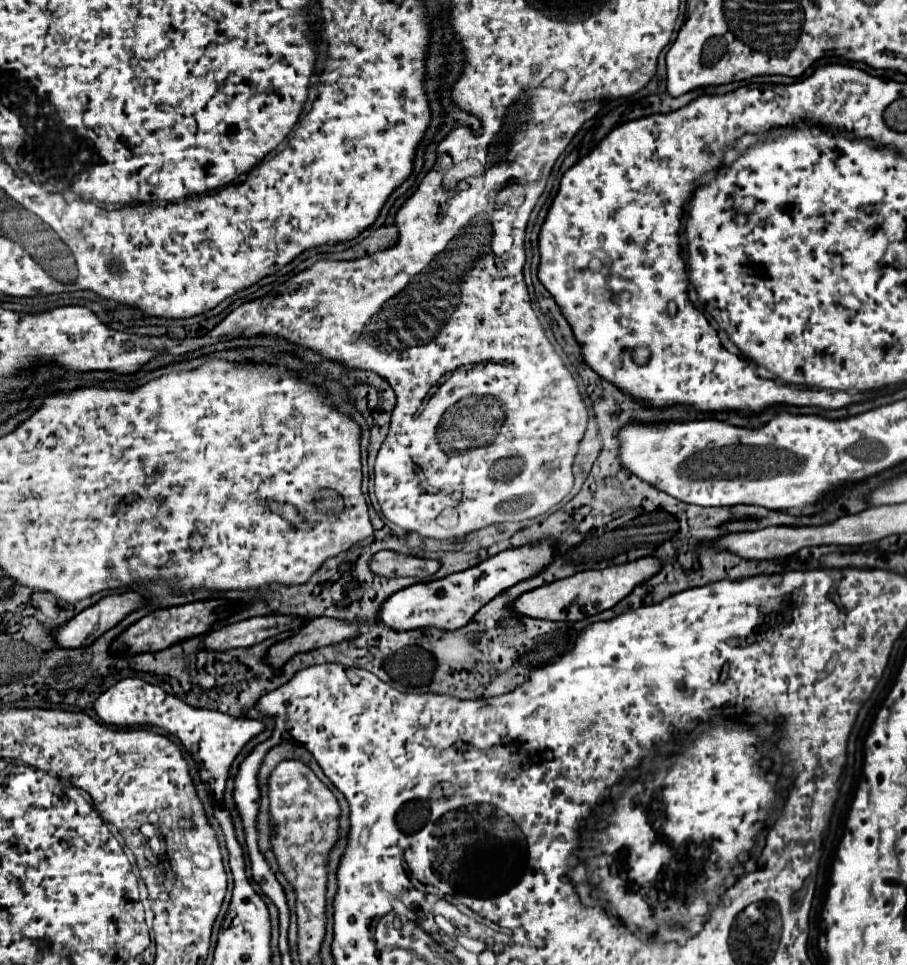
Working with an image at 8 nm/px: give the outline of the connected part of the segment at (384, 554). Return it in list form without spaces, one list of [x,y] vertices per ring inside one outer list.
[[[378,551],[370,559],[370,571],[380,577],[418,577],[426,579],[438,571],[440,563],[430,559],[418,559],[400,555],[394,551]]]

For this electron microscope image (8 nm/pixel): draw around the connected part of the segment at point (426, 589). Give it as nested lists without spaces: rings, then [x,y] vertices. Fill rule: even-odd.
[[[540,541],[534,545],[524,545],[518,549],[502,551],[476,567],[460,573],[452,573],[444,579],[430,583],[416,583],[390,595],[378,611],[378,621],[392,631],[412,631],[420,627],[436,627],[442,631],[462,629],[488,601],[492,601],[504,589],[536,575],[552,559],[552,541]]]

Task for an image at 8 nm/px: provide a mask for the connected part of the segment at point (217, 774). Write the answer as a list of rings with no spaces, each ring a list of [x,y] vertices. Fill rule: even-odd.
[[[122,679],[116,685],[112,685],[108,691],[104,691],[96,703],[94,703],[96,715],[106,723],[114,727],[130,727],[130,725],[142,725],[142,727],[158,727],[168,731],[170,735],[176,735],[184,749],[192,749],[192,757],[202,763],[202,783],[214,785],[212,795],[216,803],[222,797],[228,769],[234,761],[234,757],[240,753],[240,749],[254,737],[258,735],[264,725],[260,721],[252,719],[232,719],[226,713],[220,711],[206,711],[206,709],[194,709],[174,695],[168,695],[156,685],[150,685],[142,679]]]

